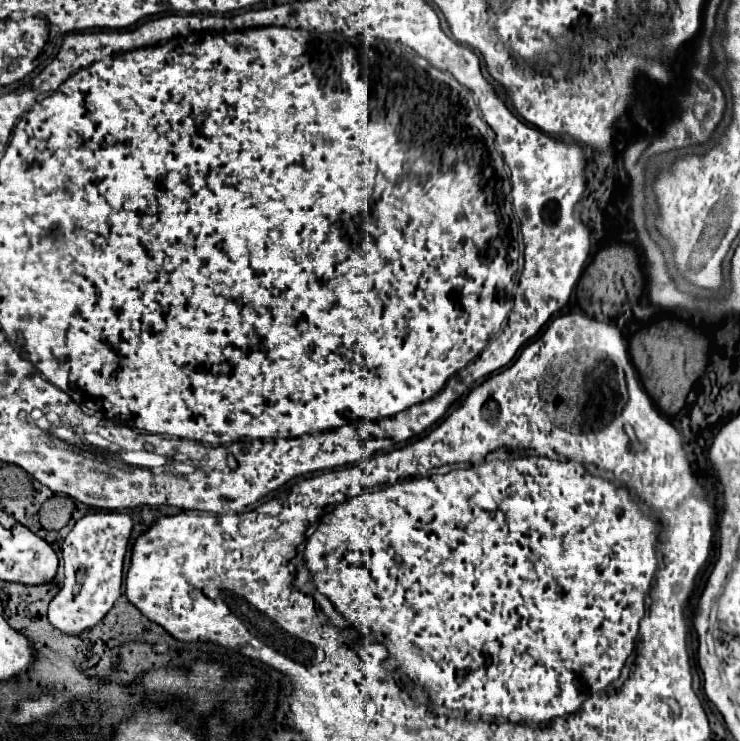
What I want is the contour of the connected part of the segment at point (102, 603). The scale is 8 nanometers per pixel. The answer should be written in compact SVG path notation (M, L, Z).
M89 512L63 540L63 566L65 580L57 596L49 606L49 620L63 634L79 634L89 626L95 626L121 596L123 560L127 544L133 532L133 520L129 514L119 512Z

